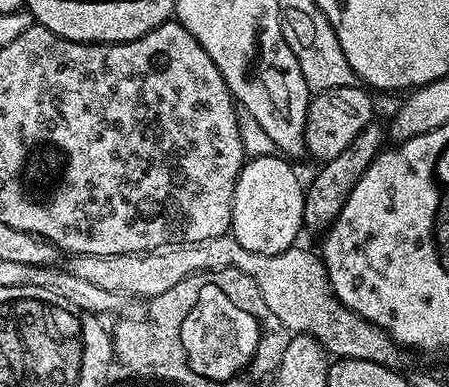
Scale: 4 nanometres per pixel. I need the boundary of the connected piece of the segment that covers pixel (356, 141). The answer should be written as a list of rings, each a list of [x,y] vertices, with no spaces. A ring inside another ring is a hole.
[[[372,122],[359,136],[352,138],[350,145],[340,154],[336,154],[336,158],[325,161],[319,167],[322,169],[315,174],[314,181],[311,184],[307,183],[304,188],[306,197],[304,198],[302,227],[307,233],[310,231],[324,234],[334,225],[340,210],[344,210],[344,202],[348,202],[350,192],[356,186],[356,182],[366,173],[374,157],[383,151],[382,139],[385,141],[387,136],[387,129],[383,125],[381,128],[378,122]]]

